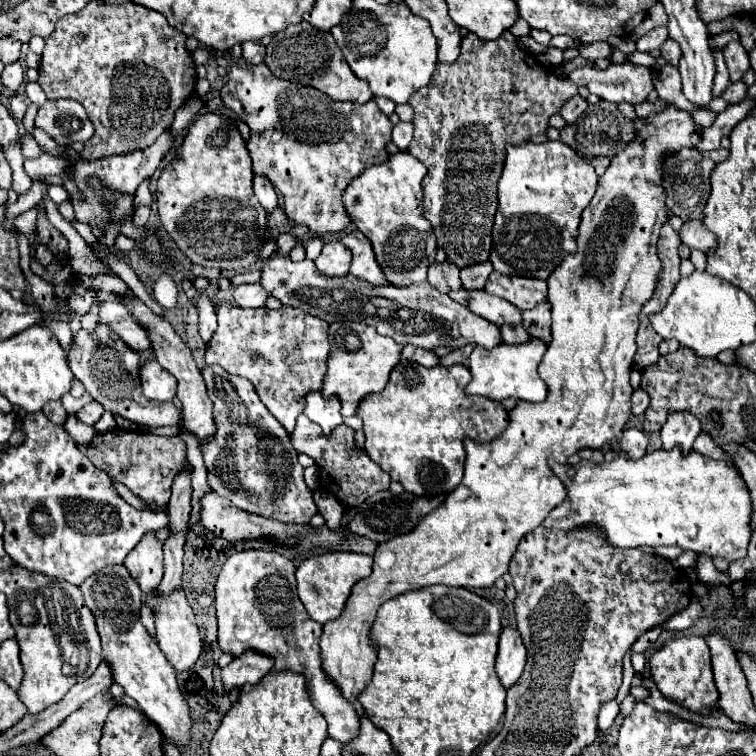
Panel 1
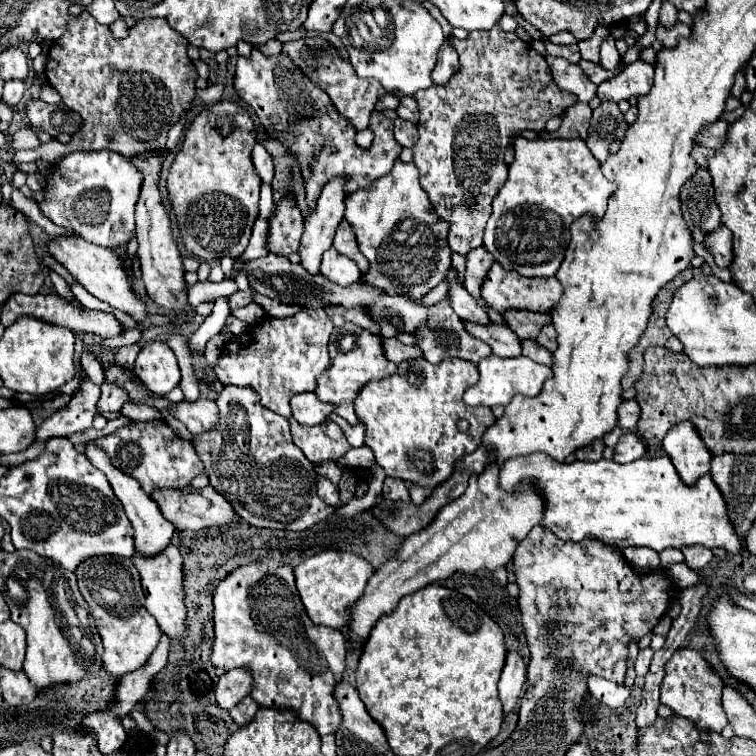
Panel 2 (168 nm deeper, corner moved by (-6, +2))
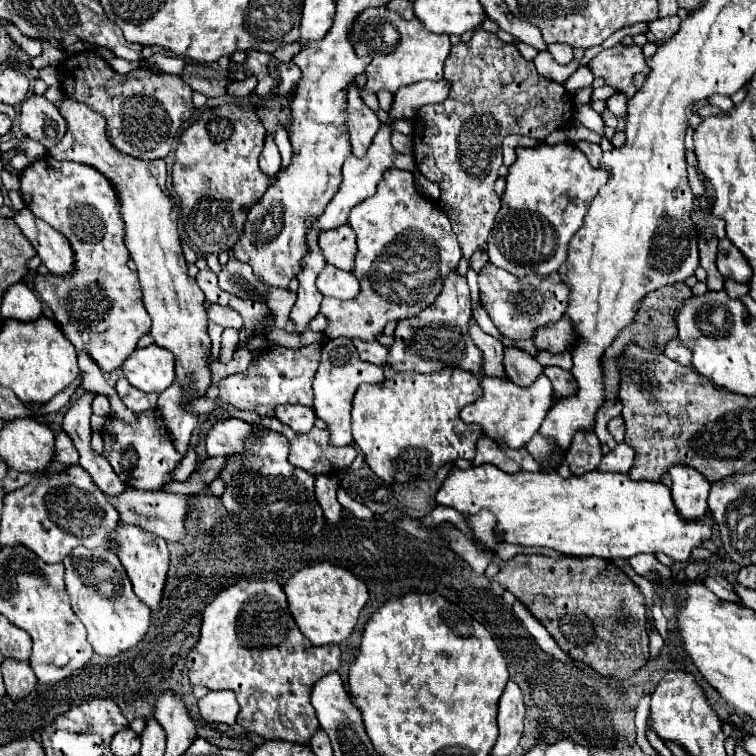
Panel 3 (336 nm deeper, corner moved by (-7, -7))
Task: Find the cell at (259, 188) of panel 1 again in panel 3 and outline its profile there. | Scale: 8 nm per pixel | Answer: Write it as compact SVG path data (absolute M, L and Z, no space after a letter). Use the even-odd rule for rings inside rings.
M272 135L266 137L266 145L264 145L264 151L260 155L260 169L268 177L274 177L278 173L278 169L280 169L280 153L278 153L278 147L276 147Z

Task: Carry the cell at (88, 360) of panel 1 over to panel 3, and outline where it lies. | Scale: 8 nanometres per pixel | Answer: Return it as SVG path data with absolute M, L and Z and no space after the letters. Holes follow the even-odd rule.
M236 417L216 419L206 433L206 453L216 455L236 455L244 451L244 439L250 435L248 423Z

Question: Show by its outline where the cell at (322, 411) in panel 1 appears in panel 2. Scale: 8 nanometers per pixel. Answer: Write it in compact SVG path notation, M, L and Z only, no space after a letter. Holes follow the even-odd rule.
M305 392L305 394L295 394L295 398L291 398L291 412L299 424L315 426L315 424L327 420L327 416L333 410L331 410L331 406L327 406L319 398L315 398L313 392Z

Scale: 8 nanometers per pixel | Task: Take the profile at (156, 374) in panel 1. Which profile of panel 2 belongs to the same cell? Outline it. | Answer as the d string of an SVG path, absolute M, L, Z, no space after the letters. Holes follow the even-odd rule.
M147 342L141 348L135 360L135 376L157 396L165 396L181 380L177 358L165 342Z

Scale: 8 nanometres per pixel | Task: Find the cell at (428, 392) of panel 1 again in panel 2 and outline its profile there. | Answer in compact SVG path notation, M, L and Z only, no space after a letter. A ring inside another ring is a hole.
M417 358L401 362L391 378L371 380L359 390L355 398L355 414L359 422L365 424L365 444L373 450L375 462L385 470L387 476L409 480L423 488L433 488L451 476L457 458L475 452L475 448L481 444L483 432L495 422L495 416L491 410L487 410L487 406L471 408L461 400L465 390L477 384L477 380L477 366L467 360L449 358L441 364L427 364L423 358Z

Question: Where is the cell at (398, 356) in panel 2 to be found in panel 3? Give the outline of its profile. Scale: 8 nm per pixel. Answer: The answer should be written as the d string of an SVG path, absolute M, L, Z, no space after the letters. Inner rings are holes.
M352 339L352 343L356 345L360 357L364 361L370 361L374 365L380 365L382 369L392 369L388 363L388 347L380 345L378 341L360 341L360 339Z

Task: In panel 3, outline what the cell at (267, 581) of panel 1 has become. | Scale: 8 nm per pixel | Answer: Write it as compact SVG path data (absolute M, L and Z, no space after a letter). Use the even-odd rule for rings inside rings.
M244 579L224 589L202 613L200 641L188 655L188 671L192 685L204 685L208 689L230 689L240 703L238 725L264 739L284 739L308 745L314 731L320 729L316 711L310 703L312 687L322 677L338 671L342 659L338 645L312 647L310 641L298 631L292 613L288 611L288 599L284 587L278 581L254 581Z

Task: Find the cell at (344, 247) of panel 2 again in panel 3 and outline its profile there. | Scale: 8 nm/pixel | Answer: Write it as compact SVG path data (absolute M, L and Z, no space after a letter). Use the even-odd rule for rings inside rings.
M342 225L332 231L324 231L320 237L320 249L326 257L326 261L334 267L340 267L344 271L352 271L354 257L356 257L356 235L352 227Z

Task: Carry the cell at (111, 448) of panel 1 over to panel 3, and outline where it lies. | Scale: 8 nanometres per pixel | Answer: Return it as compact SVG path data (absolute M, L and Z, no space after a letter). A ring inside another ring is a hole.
M154 409L140 413L138 423L126 425L114 417L110 417L102 431L104 437L104 457L114 467L116 475L130 487L140 491L160 491L166 483L174 481L172 471L180 465L182 455L172 447L172 439L164 427L162 415Z

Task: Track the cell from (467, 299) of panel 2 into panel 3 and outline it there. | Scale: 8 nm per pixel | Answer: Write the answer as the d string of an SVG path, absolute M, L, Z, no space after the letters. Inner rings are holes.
M476 321L468 323L468 333L472 335L472 341L476 343L476 347L484 353L484 375L502 377L504 375L504 367L502 367L504 345L496 337L484 333Z

